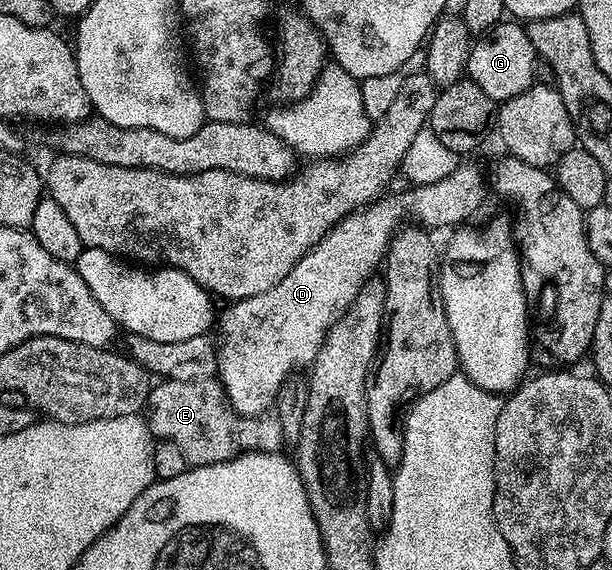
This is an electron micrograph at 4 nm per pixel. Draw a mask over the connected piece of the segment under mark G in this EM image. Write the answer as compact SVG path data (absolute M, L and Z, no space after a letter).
M501 21L491 31L481 34L473 42L472 50L468 52L466 75L474 81L474 85L478 85L478 89L482 89L482 93L486 93L486 97L494 101L503 101L533 86L534 65L537 58L536 47L530 41L527 30L519 22Z

